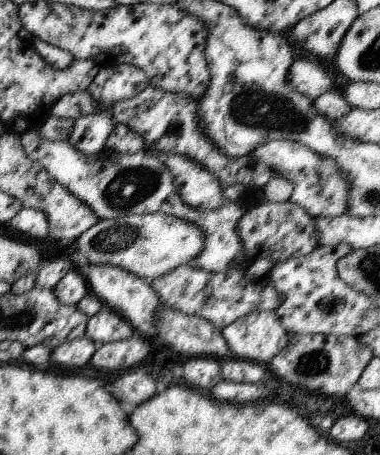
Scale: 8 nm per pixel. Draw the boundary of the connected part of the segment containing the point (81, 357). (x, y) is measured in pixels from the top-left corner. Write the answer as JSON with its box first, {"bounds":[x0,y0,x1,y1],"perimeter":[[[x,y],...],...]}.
{"bounds":[51,336,97,368],"perimeter":[[[85,336],[76,340],[69,340],[51,350],[51,365],[82,368],[90,360],[97,347],[95,342],[88,340]]]}

